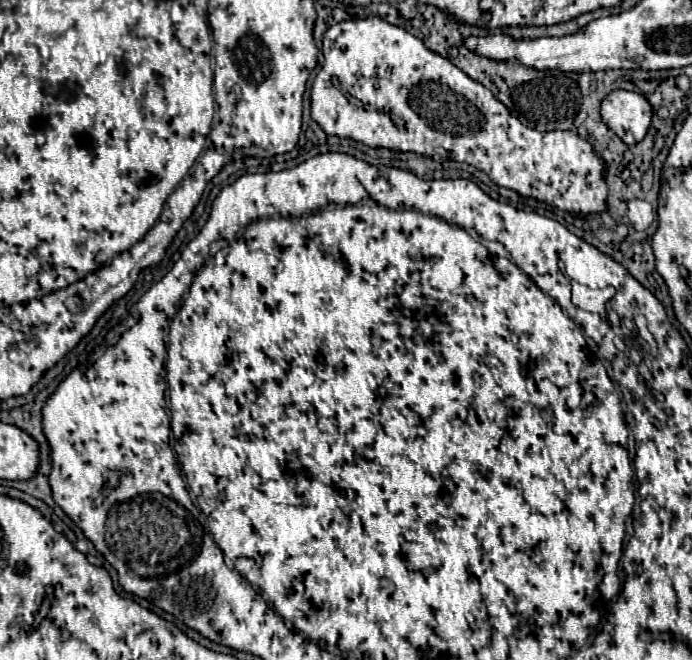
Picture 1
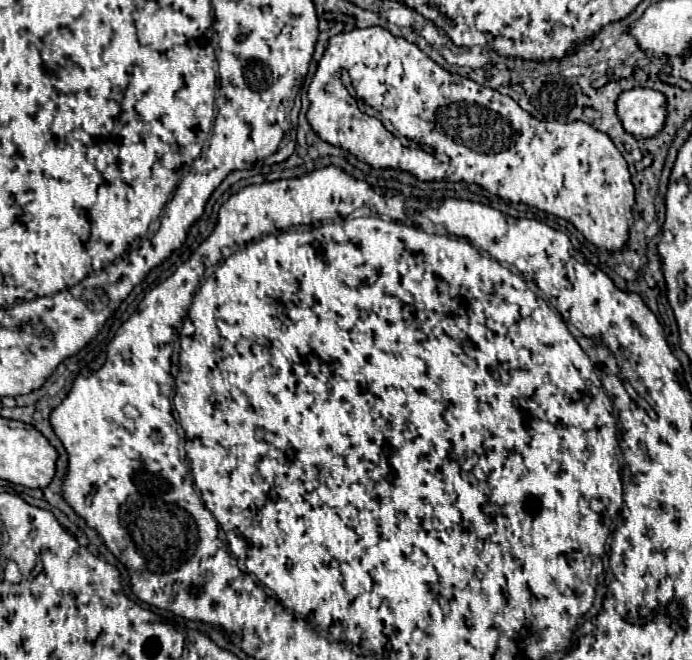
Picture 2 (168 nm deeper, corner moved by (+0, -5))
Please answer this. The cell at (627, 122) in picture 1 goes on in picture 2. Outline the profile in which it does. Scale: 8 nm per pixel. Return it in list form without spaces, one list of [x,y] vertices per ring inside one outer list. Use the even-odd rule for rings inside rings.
[[[634,88],[618,96],[616,114],[624,130],[634,138],[652,138],[664,126],[666,98],[650,88]]]

